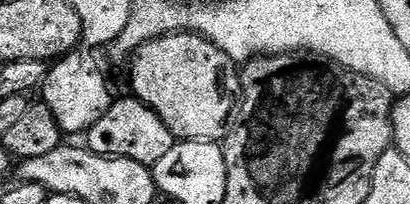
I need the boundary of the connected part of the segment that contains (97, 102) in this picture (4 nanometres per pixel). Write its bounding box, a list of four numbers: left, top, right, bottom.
[40,46,114,135]

